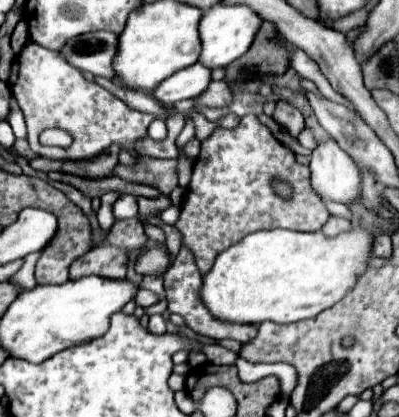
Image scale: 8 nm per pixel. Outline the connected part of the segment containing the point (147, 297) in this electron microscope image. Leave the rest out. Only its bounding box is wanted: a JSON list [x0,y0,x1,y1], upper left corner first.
[135,290,159,308]

